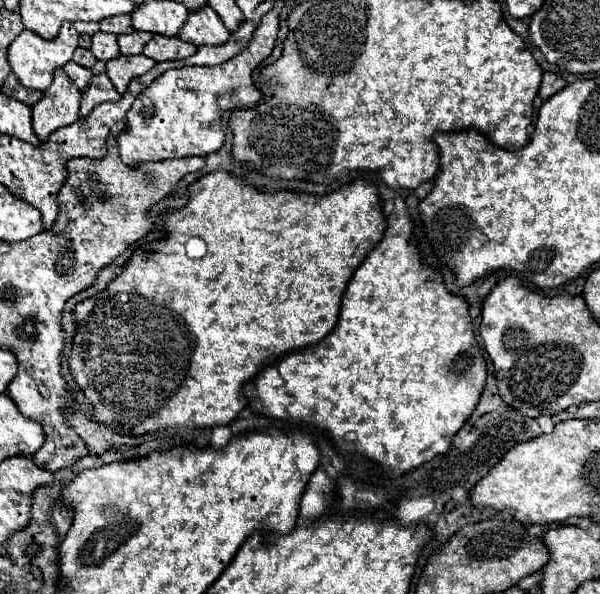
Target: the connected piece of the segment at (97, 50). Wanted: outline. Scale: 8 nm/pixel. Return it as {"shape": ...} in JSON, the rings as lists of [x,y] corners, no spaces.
{"shape":[[[97,31],[93,35],[93,41],[91,41],[91,51],[97,59],[101,61],[107,61],[107,59],[113,59],[119,55],[119,45],[117,45],[117,37],[111,35],[111,33],[103,33],[103,31]]]}

